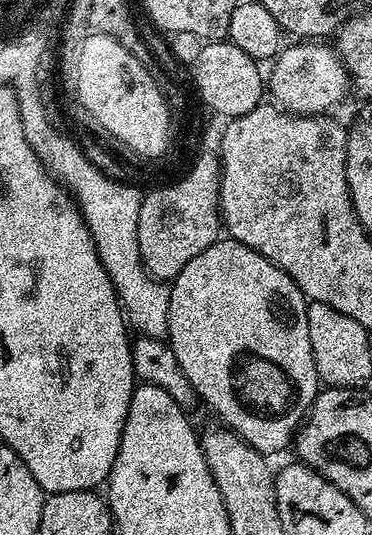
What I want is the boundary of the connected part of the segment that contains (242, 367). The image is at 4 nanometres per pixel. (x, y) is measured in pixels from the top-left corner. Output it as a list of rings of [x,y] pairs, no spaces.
[[[221,237],[212,243],[194,261],[186,261],[186,265],[176,274],[170,283],[170,317],[168,318],[168,346],[174,349],[174,357],[178,357],[178,365],[182,365],[182,373],[190,381],[197,396],[208,407],[213,407],[221,415],[223,422],[231,430],[235,431],[241,439],[245,439],[253,449],[265,457],[272,457],[275,451],[280,451],[284,446],[295,440],[301,423],[304,422],[309,411],[312,410],[312,402],[322,390],[320,374],[314,365],[314,353],[310,345],[310,329],[306,325],[306,313],[309,300],[298,289],[298,285],[278,265],[271,263],[262,253],[258,253],[253,247],[247,247],[231,237]]]

